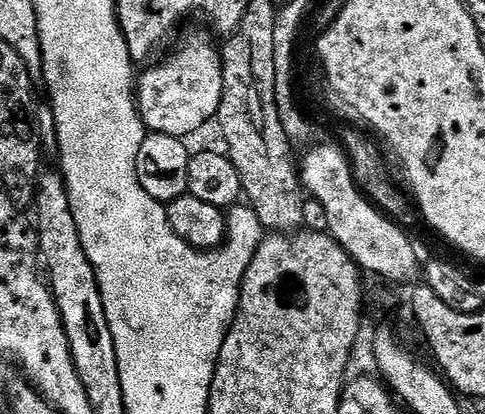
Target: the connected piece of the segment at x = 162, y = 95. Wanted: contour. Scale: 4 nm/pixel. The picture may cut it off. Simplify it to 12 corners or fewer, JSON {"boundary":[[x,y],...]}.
{"boundary":[[195,29],[140,73],[149,132],[189,138],[216,117],[223,70]]}

